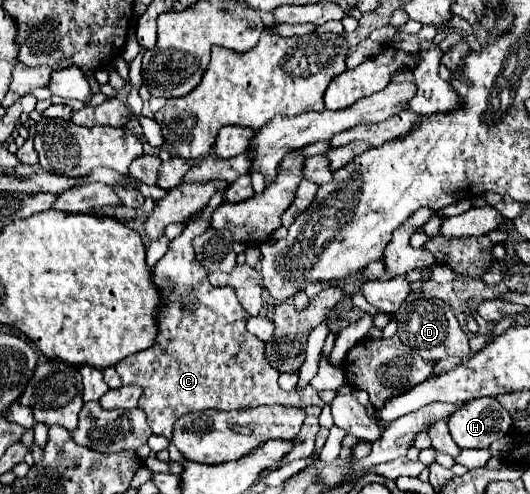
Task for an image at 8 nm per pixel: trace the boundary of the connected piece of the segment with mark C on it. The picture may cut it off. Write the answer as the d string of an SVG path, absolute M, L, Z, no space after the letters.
M219 190L211 196L207 206L197 212L185 230L169 242L167 254L155 264L153 268L153 284L159 286L159 300L161 306L157 310L157 338L155 344L147 350L141 350L133 356L127 356L127 360L121 360L115 370L119 372L123 384L137 384L143 394L139 398L139 406L147 414L147 424L151 426L153 434L165 436L171 440L173 424L189 412L201 412L201 410L239 410L239 408L255 408L255 406L267 406L267 404L283 404L283 406L295 406L305 408L311 404L325 406L317 394L317 390L309 384L305 390L291 390L285 392L277 384L275 368L269 368L267 360L263 360L263 348L265 344L247 332L247 312L237 302L235 290L231 286L215 288L207 280L207 270L199 264L193 250L193 238L201 236L205 230L211 228L211 214L223 204L225 190Z

